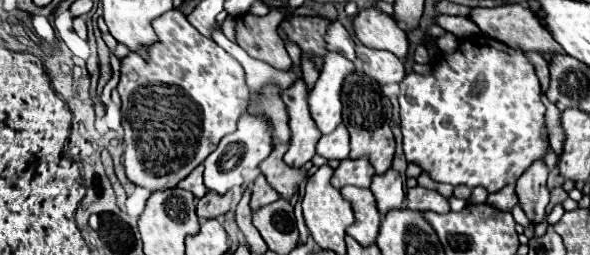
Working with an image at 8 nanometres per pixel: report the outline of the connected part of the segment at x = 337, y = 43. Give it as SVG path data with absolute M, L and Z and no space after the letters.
M337 20L331 22L331 26L327 28L325 48L327 48L327 52L339 52L339 54L343 54L351 62L355 60L355 44L353 44L353 38L351 38L351 34Z

